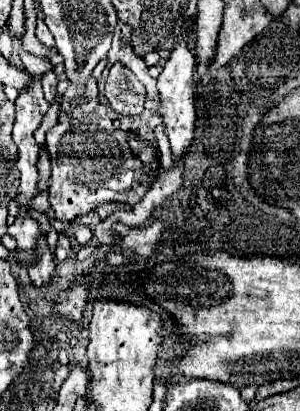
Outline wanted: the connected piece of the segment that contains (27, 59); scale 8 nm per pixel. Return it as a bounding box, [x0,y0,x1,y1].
[19,51,53,75]

